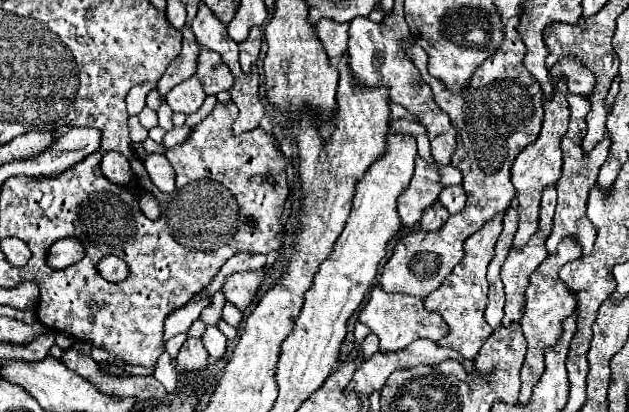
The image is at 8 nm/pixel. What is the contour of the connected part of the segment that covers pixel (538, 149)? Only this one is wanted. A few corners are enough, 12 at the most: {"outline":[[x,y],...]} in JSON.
{"outline":[[565,80],[543,100],[543,128],[511,168],[519,198],[513,246],[535,234],[545,186],[561,176]]}

